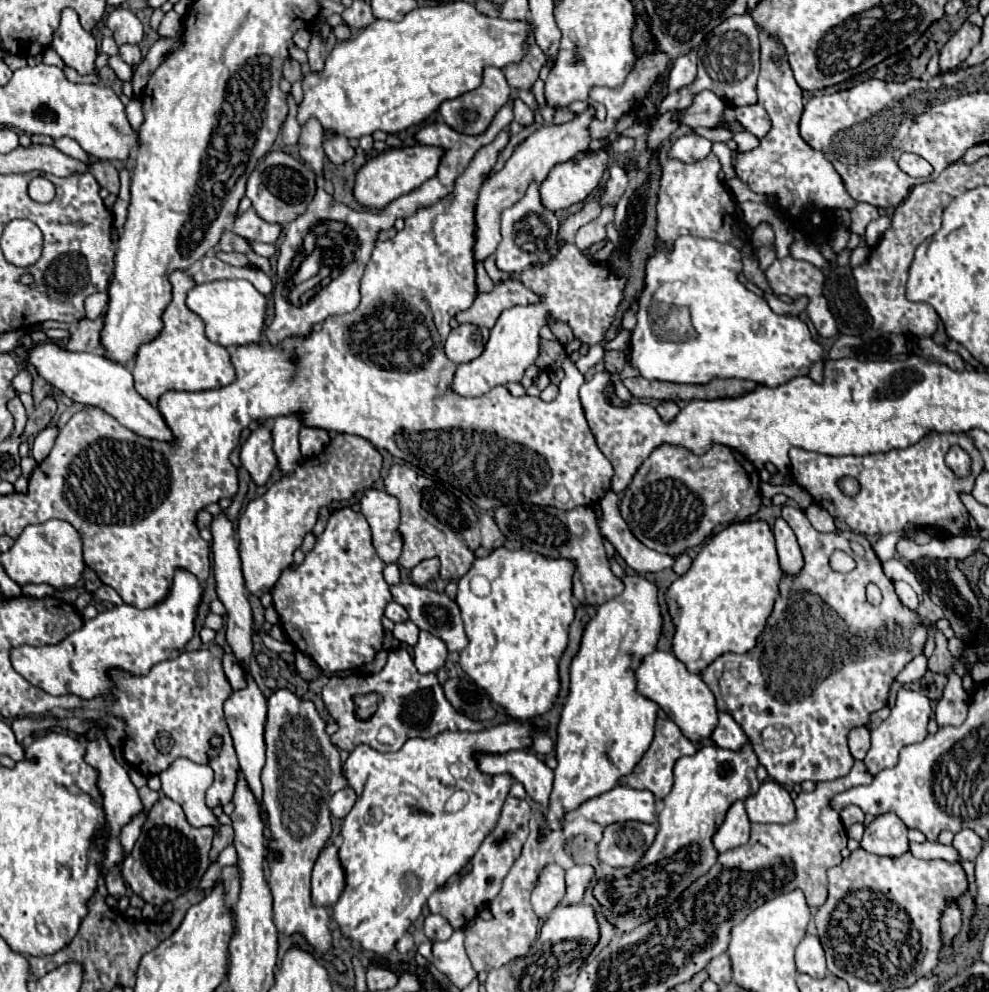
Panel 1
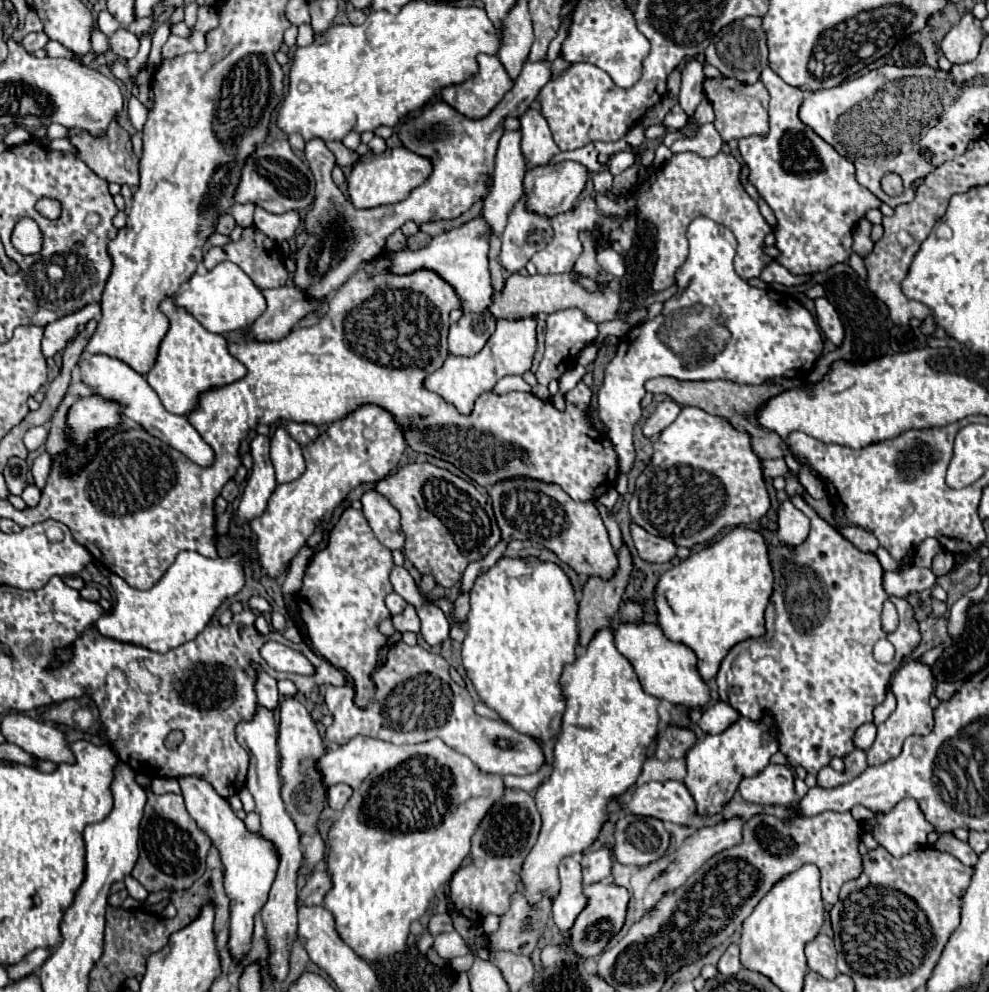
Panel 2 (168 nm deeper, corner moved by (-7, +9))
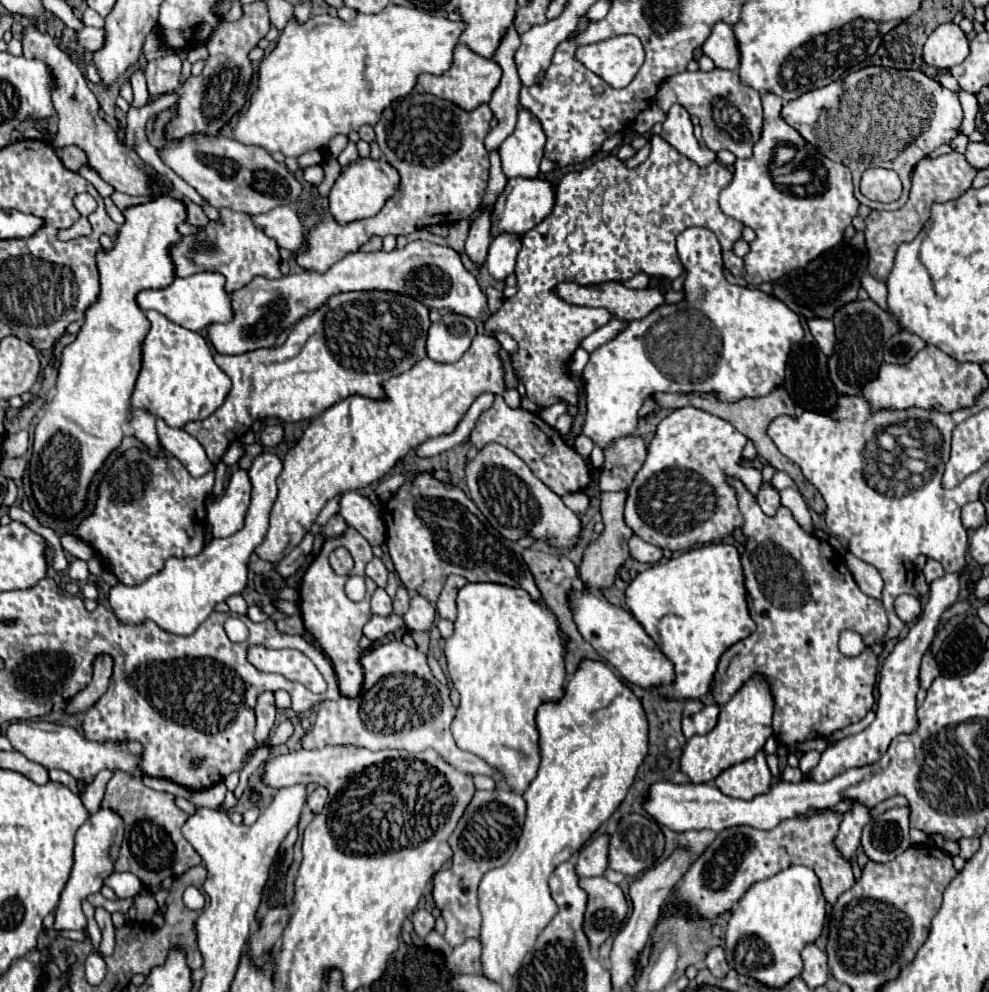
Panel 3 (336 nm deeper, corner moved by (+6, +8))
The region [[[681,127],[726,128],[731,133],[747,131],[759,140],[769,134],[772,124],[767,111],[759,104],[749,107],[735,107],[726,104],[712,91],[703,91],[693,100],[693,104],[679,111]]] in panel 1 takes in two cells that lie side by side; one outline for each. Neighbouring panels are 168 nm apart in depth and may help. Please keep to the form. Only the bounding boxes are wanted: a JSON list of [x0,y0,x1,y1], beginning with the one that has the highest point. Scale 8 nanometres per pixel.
[[679,91,745,133],[725,104,772,140]]

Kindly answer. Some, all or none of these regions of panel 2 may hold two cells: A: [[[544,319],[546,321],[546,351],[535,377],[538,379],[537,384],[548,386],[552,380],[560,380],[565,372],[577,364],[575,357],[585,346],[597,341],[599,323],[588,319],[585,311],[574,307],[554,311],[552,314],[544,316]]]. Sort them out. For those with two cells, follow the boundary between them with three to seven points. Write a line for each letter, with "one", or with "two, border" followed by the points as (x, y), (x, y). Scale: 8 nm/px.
A: one

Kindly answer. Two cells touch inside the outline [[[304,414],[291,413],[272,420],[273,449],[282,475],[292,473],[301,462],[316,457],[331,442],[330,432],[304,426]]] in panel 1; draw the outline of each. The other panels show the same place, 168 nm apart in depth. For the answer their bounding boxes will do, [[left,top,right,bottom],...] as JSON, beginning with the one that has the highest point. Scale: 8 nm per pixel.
[[272,412,304,475],[299,426,331,460]]

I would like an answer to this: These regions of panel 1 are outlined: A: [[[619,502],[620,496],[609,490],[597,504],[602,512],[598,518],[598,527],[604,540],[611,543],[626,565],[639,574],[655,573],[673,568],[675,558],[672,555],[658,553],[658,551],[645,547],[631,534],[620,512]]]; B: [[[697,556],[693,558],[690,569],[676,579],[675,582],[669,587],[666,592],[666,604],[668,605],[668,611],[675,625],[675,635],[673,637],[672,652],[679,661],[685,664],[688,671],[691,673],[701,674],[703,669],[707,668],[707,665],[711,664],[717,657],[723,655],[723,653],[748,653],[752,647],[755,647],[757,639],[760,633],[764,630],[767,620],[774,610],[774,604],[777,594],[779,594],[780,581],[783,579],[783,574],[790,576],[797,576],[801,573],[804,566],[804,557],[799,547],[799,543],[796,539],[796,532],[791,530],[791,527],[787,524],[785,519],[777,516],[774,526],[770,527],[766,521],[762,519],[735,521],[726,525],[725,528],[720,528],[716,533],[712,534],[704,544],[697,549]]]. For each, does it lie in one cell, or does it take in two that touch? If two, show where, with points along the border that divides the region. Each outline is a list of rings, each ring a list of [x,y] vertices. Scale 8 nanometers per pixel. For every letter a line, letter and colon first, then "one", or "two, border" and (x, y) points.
A: one
B: two, border (772, 527), (775, 550), (780, 569), (784, 573)

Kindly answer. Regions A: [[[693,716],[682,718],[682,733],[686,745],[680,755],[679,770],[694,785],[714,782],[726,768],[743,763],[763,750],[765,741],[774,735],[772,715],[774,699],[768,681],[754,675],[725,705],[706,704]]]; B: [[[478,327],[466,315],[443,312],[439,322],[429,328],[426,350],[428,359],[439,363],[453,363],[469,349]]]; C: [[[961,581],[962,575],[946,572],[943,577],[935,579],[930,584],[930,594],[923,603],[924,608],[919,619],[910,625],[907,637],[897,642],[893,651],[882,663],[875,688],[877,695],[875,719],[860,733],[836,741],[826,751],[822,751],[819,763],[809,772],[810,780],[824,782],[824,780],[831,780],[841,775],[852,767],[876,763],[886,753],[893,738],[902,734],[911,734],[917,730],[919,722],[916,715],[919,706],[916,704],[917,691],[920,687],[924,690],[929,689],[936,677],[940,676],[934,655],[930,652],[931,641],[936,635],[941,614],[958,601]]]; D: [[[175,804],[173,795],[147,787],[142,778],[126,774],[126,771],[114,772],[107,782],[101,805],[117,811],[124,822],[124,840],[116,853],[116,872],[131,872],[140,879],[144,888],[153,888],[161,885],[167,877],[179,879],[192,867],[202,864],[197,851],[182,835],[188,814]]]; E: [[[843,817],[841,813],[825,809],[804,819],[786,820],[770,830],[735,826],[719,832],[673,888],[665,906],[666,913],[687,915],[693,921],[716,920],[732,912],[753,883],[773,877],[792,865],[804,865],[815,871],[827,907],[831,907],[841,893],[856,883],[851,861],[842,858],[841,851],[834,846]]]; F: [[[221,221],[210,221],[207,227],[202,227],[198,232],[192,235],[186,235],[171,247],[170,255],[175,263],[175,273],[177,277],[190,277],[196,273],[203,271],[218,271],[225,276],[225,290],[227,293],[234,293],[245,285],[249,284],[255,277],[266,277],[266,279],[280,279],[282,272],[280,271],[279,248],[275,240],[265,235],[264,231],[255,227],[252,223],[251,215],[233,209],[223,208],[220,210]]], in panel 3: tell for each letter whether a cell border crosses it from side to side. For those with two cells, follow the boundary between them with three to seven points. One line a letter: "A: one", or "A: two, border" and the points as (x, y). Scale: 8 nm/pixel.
A: two, border (720, 706), (714, 727), (704, 734), (694, 735), (686, 740)
B: one
C: two, border (929, 650), (921, 657), (919, 668), (920, 686)
D: one
E: one
F: one

